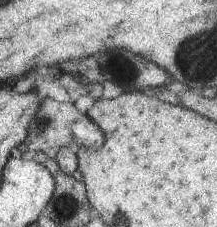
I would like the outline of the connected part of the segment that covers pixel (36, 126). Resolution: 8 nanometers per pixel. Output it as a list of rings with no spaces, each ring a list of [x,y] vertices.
[[[50,98],[40,100],[38,110],[35,112],[34,118],[29,122],[28,134],[24,138],[24,142],[18,146],[20,152],[48,152],[50,148],[59,149],[69,147],[77,149],[86,147],[96,150],[102,146],[104,135],[100,127],[90,120],[86,114],[78,112],[71,102],[61,103]]]

